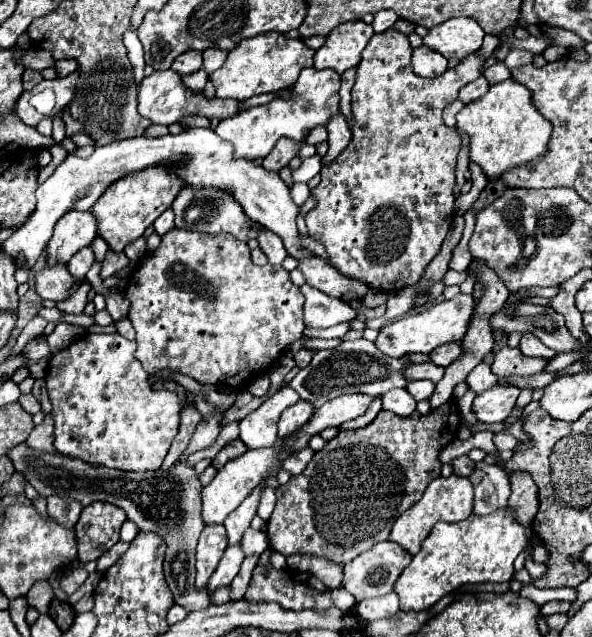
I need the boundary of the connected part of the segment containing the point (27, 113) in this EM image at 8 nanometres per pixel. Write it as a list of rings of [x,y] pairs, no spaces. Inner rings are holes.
[[[23,92],[21,94],[21,98],[19,98],[19,102],[17,102],[17,114],[19,114],[19,118],[25,122],[25,124],[29,124],[29,126],[37,126],[37,122],[41,122],[41,116],[43,114],[39,114],[31,104],[29,104],[29,96],[31,96],[33,92]]]

